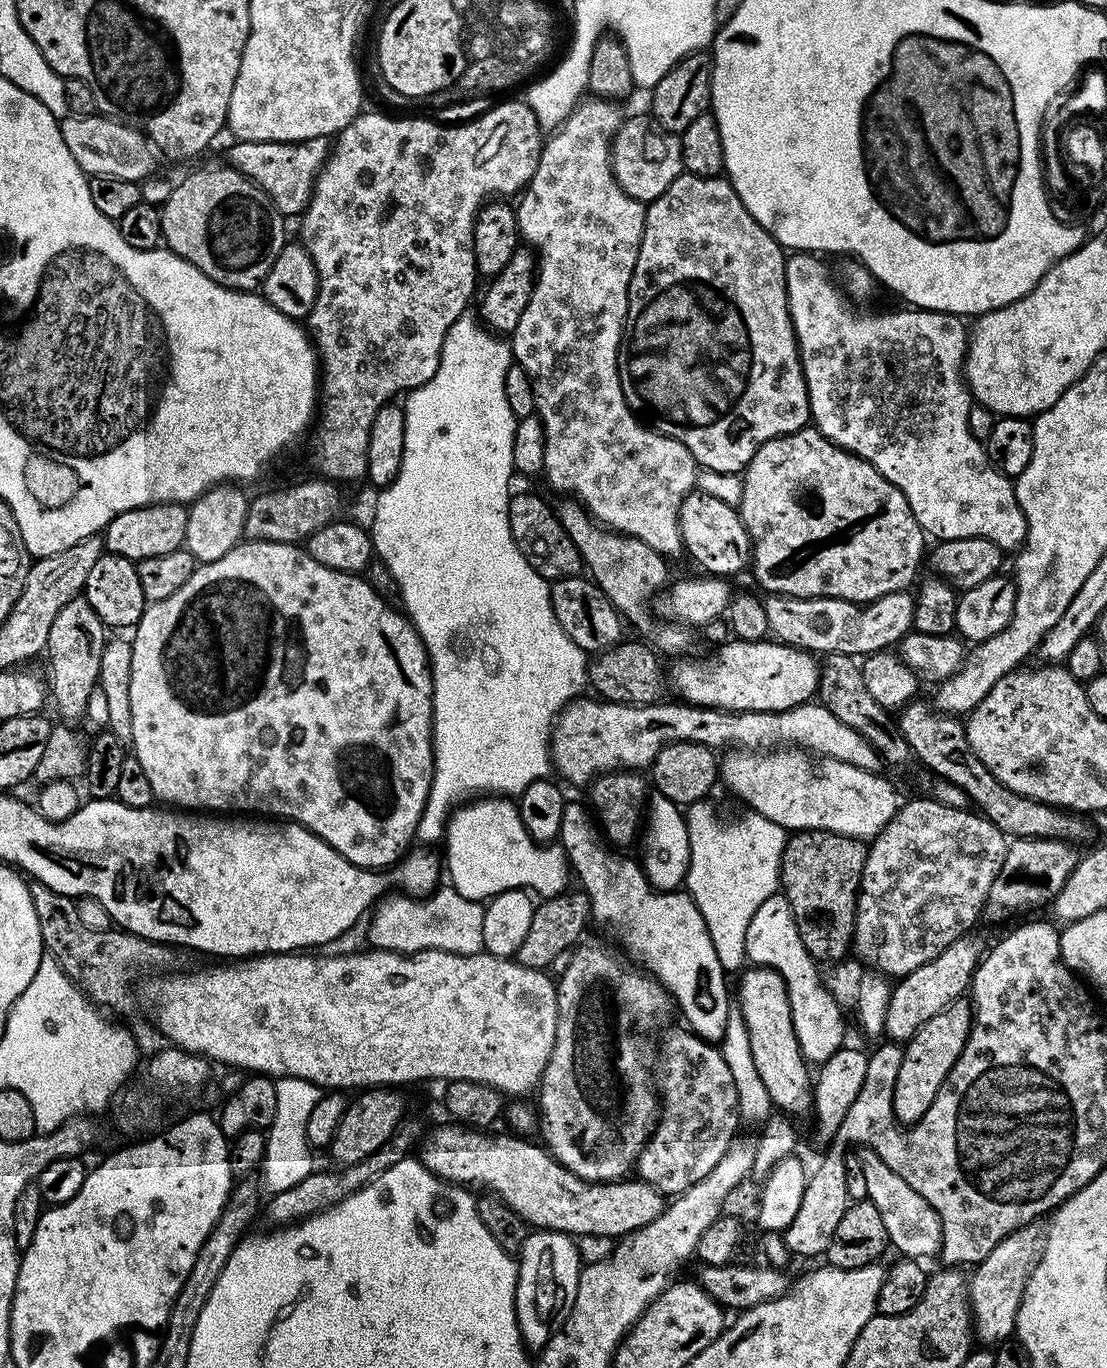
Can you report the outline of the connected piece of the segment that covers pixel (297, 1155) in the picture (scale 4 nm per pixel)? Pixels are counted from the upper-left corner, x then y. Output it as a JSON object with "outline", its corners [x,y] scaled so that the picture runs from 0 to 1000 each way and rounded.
{"outline":[[[257,788],[250,792],[251,814],[248,817],[246,824],[241,825],[241,836],[238,842],[237,857],[237,868],[239,872],[248,873],[255,870],[262,870],[262,867],[269,867],[273,861],[276,861],[284,856],[282,851],[283,840],[276,832],[276,817],[280,817],[280,811],[290,803],[290,796],[279,789],[266,789]]]}

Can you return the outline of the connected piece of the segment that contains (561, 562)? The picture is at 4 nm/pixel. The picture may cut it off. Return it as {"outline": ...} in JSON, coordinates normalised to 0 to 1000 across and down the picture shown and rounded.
{"outline":[[[470,360],[462,363],[459,366],[459,381],[461,382],[461,390],[472,402],[475,411],[486,417],[491,423],[498,425],[507,424],[512,421],[523,421],[526,418],[526,410],[524,404],[515,396],[515,390],[506,383],[501,374],[488,363],[480,363],[477,360]]]}

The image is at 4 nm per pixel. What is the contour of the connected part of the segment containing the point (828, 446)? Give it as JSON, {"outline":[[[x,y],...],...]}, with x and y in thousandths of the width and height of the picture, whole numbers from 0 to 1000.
{"outline":[[[731,311],[721,314],[713,319],[704,319],[696,323],[692,323],[681,332],[676,341],[670,346],[672,355],[670,355],[670,364],[667,369],[667,374],[670,382],[674,385],[677,393],[679,394],[679,412],[678,420],[683,420],[683,424],[691,431],[691,433],[698,436],[720,436],[721,437],[732,437],[733,436],[749,436],[758,439],[767,439],[772,442],[784,442],[788,439],[797,437],[800,434],[815,433],[825,429],[828,423],[827,417],[831,415],[831,409],[836,409],[835,395],[836,390],[831,386],[831,382],[826,379],[822,373],[822,367],[818,367],[818,361],[811,358],[786,338],[782,338],[777,333],[758,327],[753,323],[750,323],[743,317],[737,315],[736,312]]]}

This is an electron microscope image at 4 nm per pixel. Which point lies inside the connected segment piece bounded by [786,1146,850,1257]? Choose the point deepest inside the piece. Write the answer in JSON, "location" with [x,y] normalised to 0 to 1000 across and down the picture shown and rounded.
{"location":[745,876]}

